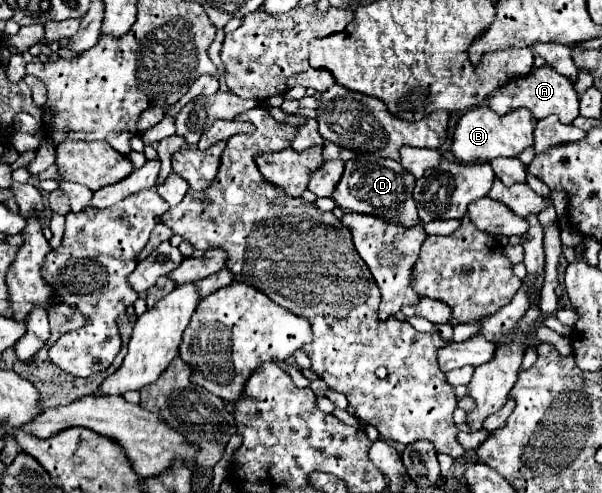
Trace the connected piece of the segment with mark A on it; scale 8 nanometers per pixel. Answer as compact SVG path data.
M542 65L542 67L532 69L532 73L528 73L524 77L516 77L516 79L510 79L504 85L500 85L488 97L488 107L492 111L496 111L498 115L504 115L504 113L518 109L518 107L526 107L526 109L530 109L534 119L544 119L554 113L560 117L562 123L568 125L578 117L578 95L574 91L574 83L568 77L556 73L548 65Z

